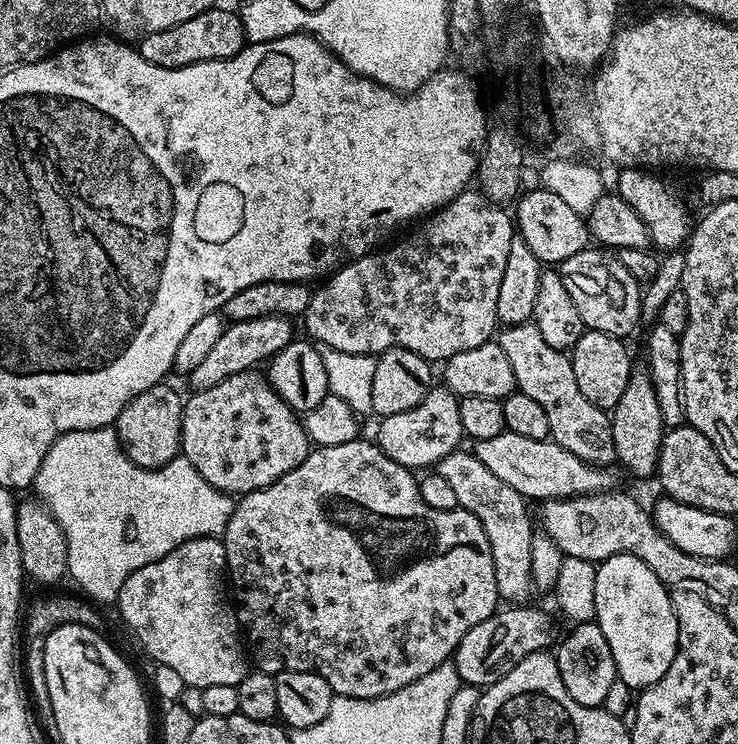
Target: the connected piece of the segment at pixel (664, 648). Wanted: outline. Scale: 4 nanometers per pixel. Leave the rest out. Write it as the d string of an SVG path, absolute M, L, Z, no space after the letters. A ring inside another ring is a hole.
M614 554L610 558L599 561L596 564L596 581L594 582L594 606L596 607L595 626L584 622L576 628L564 640L564 646L554 650L558 674L562 674L562 686L566 686L566 694L574 698L582 706L599 708L605 703L608 691L612 688L612 679L616 672L620 675L620 680L628 688L643 690L649 688L666 670L670 670L670 662L674 662L676 653L676 639L678 638L678 622L674 614L674 606L669 589L664 587L663 582L634 554ZM600 627L600 632L604 635L604 640L608 643L608 652L612 655L612 660L616 663L616 672L611 668L612 660L608 656L600 656L600 651L604 648L604 640L600 637L600 632L596 628Z

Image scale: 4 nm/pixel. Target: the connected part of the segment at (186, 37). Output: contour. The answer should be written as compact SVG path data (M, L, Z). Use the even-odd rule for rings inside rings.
M213 6L207 8L198 18L189 18L178 26L170 26L170 30L158 30L158 34L150 34L139 41L138 51L146 62L154 62L154 66L163 68L181 68L207 60L225 60L237 56L246 46L242 22L235 11Z

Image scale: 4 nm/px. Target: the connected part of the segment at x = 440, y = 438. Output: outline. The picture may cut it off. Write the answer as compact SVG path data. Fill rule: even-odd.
M443 386L429 387L428 392L424 395L422 402L418 406L414 406L402 414L390 414L389 416L383 417L383 419L379 421L380 425L376 428L374 442L383 450L386 454L386 458L398 462L406 469L431 469L433 466L439 465L442 458L457 451L457 449L461 447L460 440L463 441L465 439L465 434L462 430L462 421L459 420L458 415L459 405L459 399L450 391L450 389Z

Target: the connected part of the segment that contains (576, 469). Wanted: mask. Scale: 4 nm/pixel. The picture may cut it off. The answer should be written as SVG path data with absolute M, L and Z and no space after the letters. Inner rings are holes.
M505 430L494 438L475 441L474 455L480 459L482 466L486 466L486 470L490 470L497 478L502 478L506 486L514 486L514 490L518 490L518 494L529 501L567 500L569 496L588 496L592 492L606 492L617 487L616 476L611 467L587 464L574 454L562 450L562 446L558 446L551 438L535 440Z

